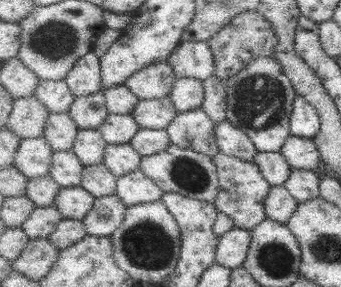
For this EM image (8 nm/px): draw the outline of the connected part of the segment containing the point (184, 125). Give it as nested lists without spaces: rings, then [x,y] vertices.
[[[204,109],[180,112],[167,128],[171,144],[180,148],[191,148],[200,154],[214,157],[220,147],[216,138],[217,123]]]

